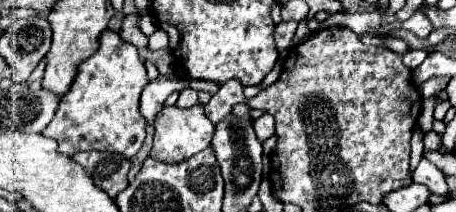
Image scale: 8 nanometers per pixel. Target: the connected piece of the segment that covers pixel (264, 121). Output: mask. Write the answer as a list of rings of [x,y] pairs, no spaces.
[[[263,113],[261,117],[257,117],[253,121],[253,127],[255,127],[255,133],[257,133],[259,141],[265,141],[267,137],[271,137],[275,133],[275,119],[269,113]]]

